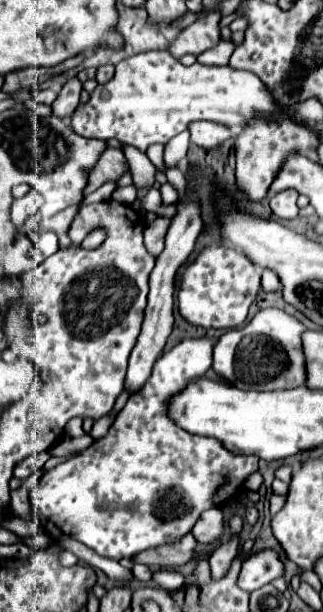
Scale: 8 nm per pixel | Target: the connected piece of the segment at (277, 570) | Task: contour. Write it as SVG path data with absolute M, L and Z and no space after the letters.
M274 550L254 552L246 556L246 560L242 562L238 586L246 592L254 592L264 584L272 582L274 578L280 578L282 572L284 572L284 566L278 560L278 554Z

